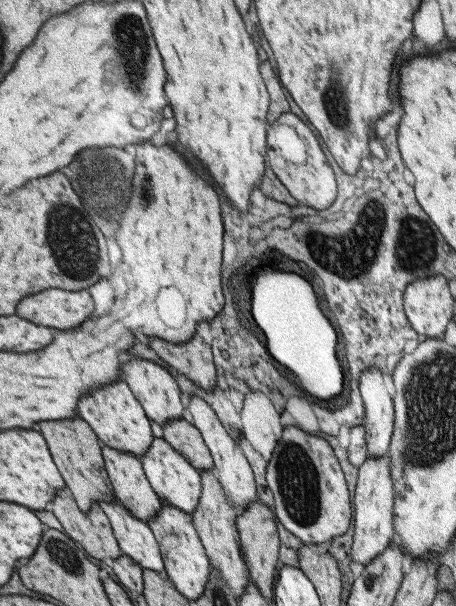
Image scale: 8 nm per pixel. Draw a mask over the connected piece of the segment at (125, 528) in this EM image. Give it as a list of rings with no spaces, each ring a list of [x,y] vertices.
[[[118,502],[100,503],[108,518],[111,519],[112,530],[115,531],[115,538],[118,540],[122,554],[139,563],[144,569],[165,576],[156,539],[145,521],[136,518],[127,507],[123,507]]]

